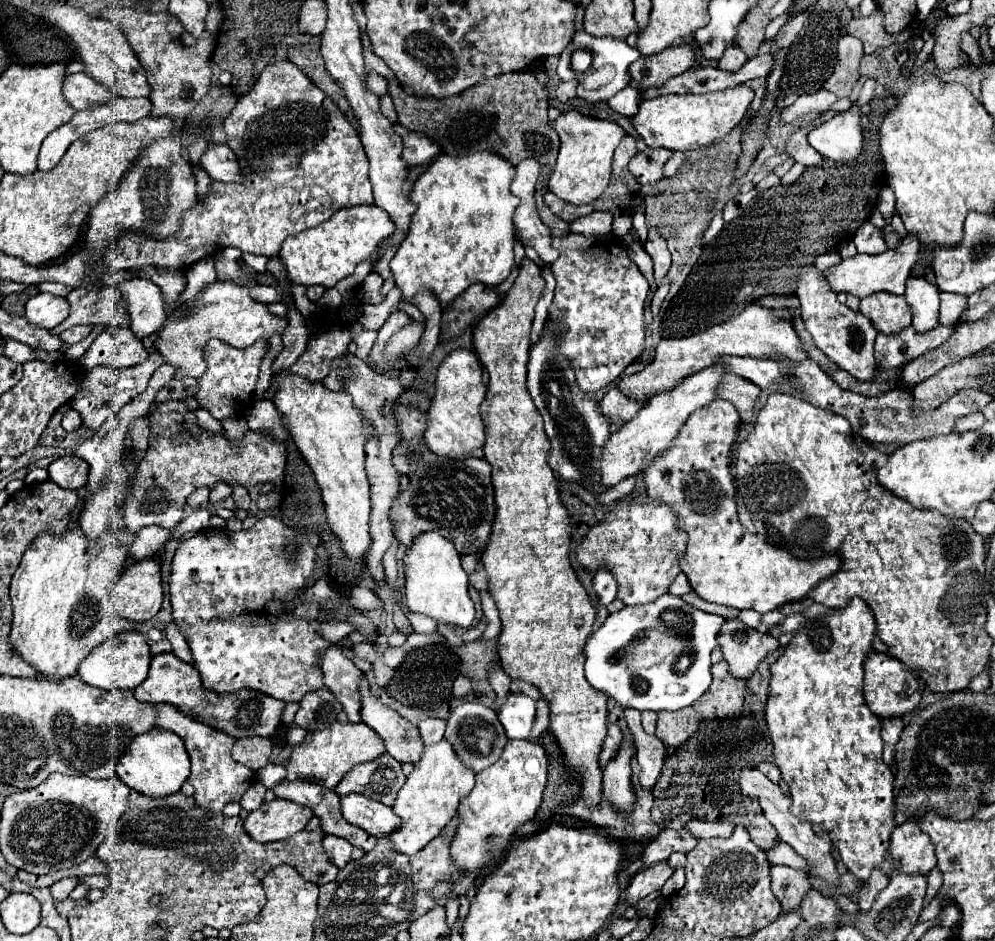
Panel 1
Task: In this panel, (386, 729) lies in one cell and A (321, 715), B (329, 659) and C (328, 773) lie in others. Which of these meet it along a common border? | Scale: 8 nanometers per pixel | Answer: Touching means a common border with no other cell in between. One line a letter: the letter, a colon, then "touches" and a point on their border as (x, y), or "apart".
A: apart
B: touches (360, 697)
C: touches (376, 734)

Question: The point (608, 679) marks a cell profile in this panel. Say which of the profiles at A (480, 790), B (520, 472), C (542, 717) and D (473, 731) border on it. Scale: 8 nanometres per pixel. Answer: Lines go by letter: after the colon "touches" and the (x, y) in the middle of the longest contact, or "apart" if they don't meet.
A: apart
B: touches (584, 670)
C: apart
D: apart

